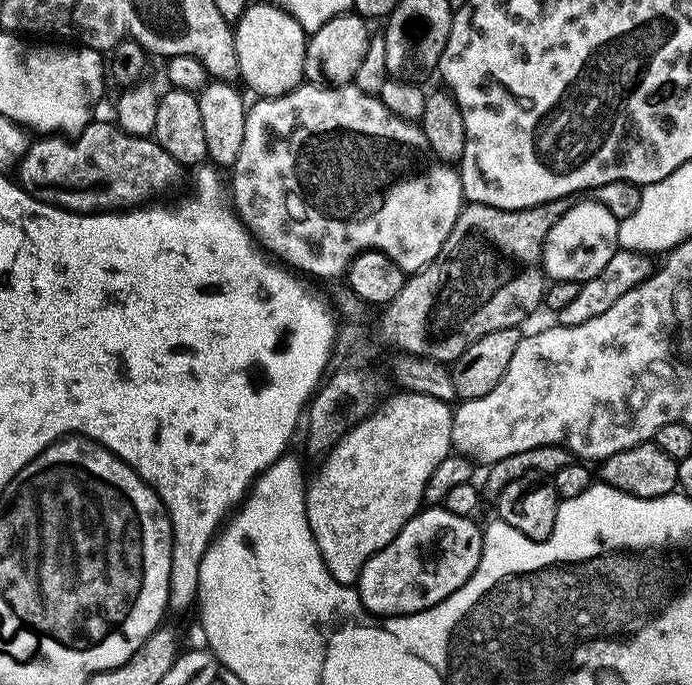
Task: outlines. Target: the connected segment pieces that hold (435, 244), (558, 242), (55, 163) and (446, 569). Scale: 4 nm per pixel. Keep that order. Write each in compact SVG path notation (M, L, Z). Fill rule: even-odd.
M305 82L284 96L260 98L255 102L257 104L253 103L246 114L246 135L242 137L242 150L238 150L238 158L230 169L230 199L240 221L247 226L248 231L255 236L256 243L265 252L300 274L309 272L312 276L343 277L348 271L349 262L359 252L375 250L386 254L405 274L411 274L427 266L438 254L438 250L442 250L466 201L459 171L449 161L436 156L434 150L430 150L430 142L426 142L426 134L419 123L398 118L398 114L390 114L390 110L386 110L379 98L373 93L358 90L355 83L325 86Z
M584 198L581 204L568 206L566 214L556 219L543 233L544 238L544 275L549 281L578 280L594 278L614 258L620 248L618 226L620 221L606 206L597 204L591 198Z
M99 120L71 138L44 134L33 139L18 161L20 187L36 200L87 214L143 205L155 192L175 182L181 165L155 139L131 136L115 123Z
M428 506L416 513L402 526L400 533L393 538L378 554L374 554L362 566L362 574L358 581L360 600L366 610L374 616L414 616L423 614L428 608L439 606L448 600L463 584L471 581L474 570L479 568L482 550L486 543L485 533L471 516L450 514L442 506Z

